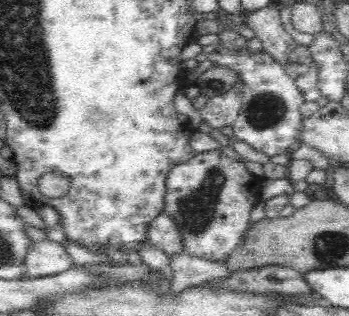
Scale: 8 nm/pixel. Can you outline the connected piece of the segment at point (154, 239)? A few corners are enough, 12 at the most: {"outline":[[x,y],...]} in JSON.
{"outline":[[163,212],[149,222],[149,246],[183,251],[179,225]]}

